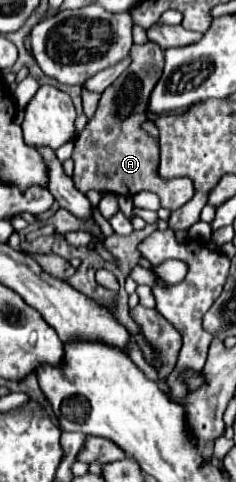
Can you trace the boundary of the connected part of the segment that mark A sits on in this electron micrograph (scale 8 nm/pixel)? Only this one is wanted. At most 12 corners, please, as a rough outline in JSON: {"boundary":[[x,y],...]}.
{"boundary":[[133,45],[75,141],[73,183],[175,211],[191,179],[159,175],[143,129],[163,49]]}

